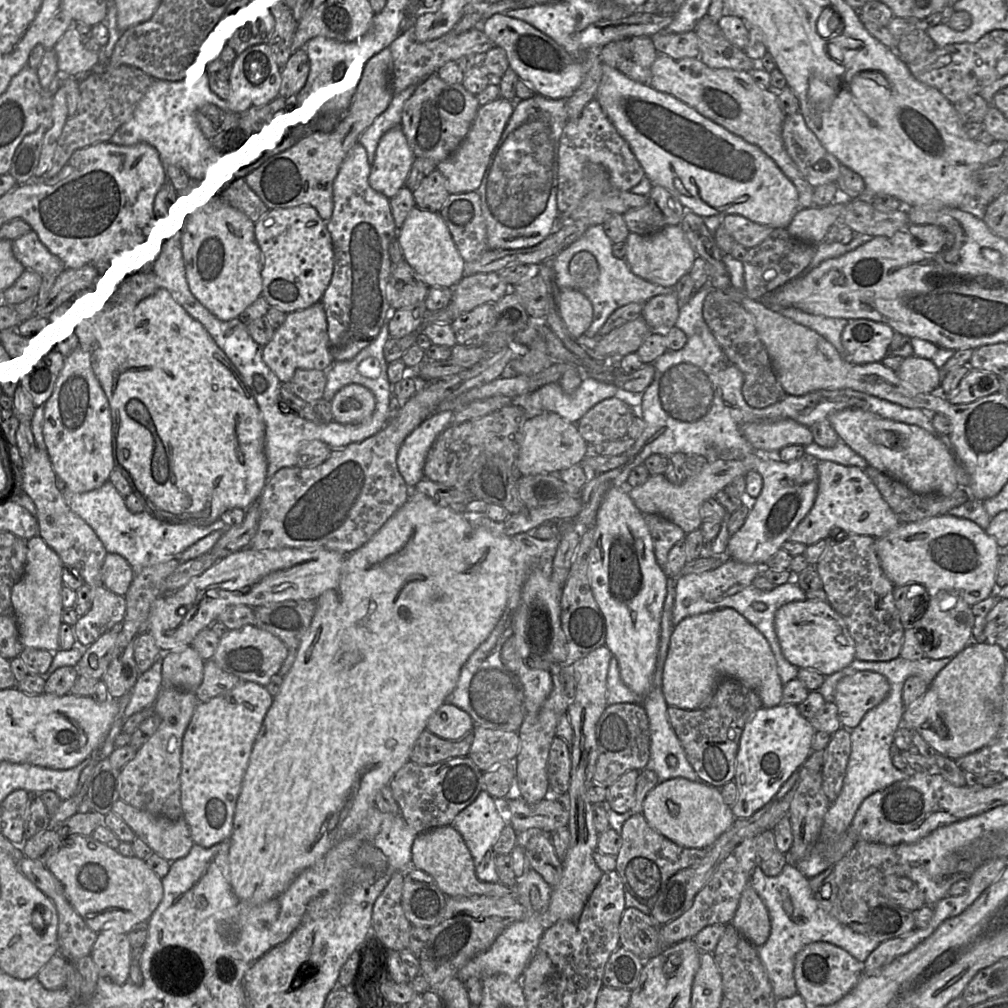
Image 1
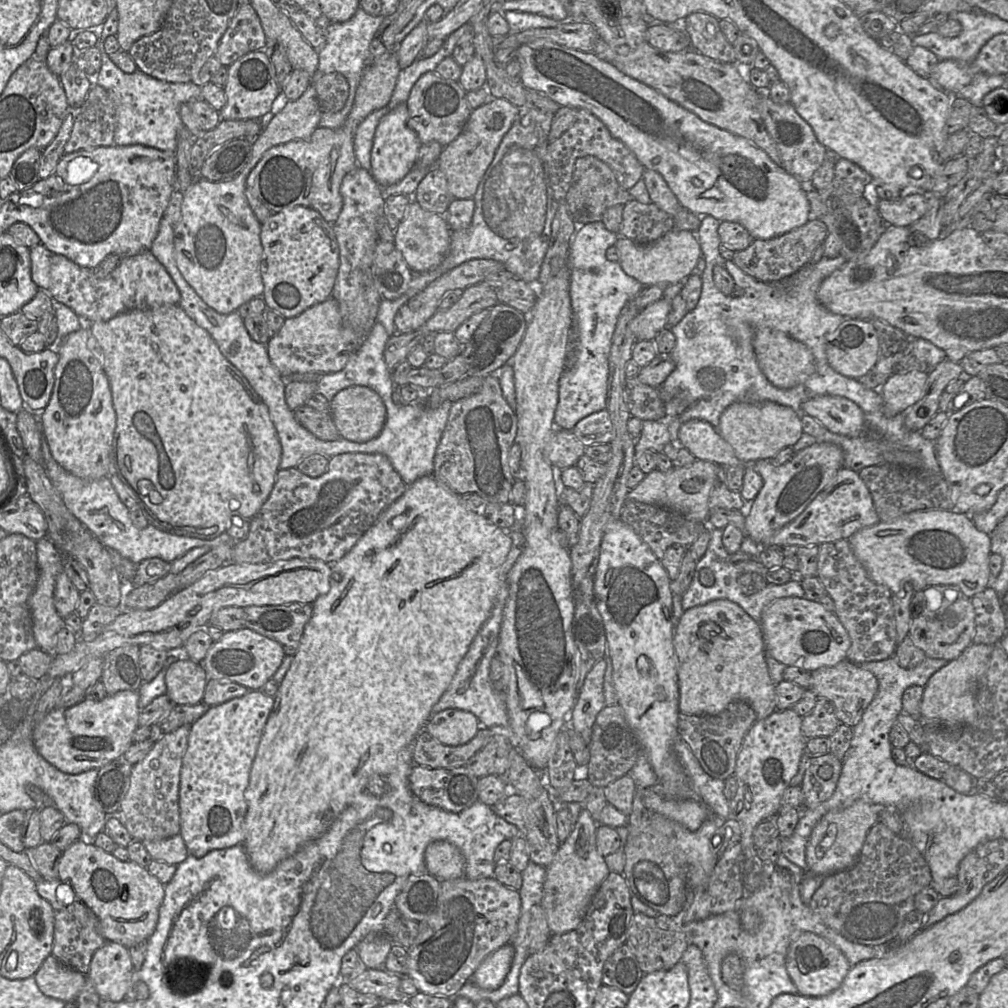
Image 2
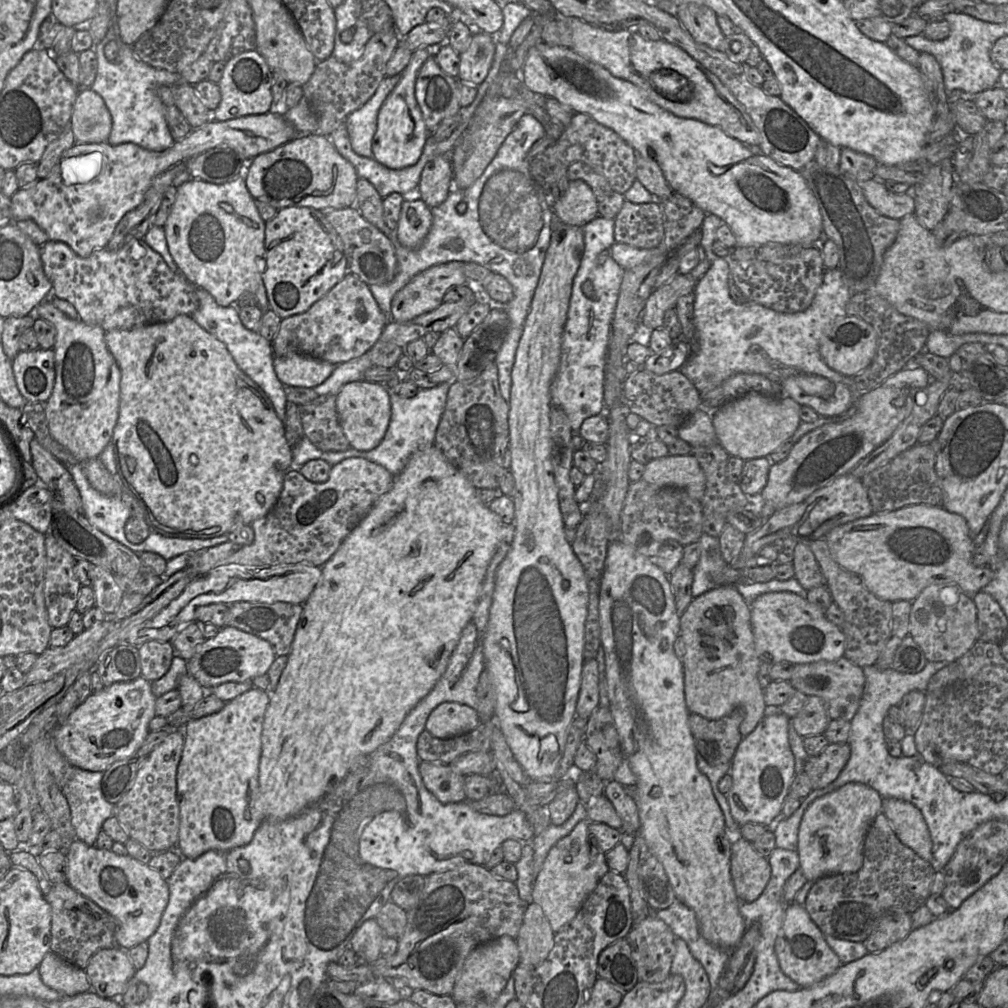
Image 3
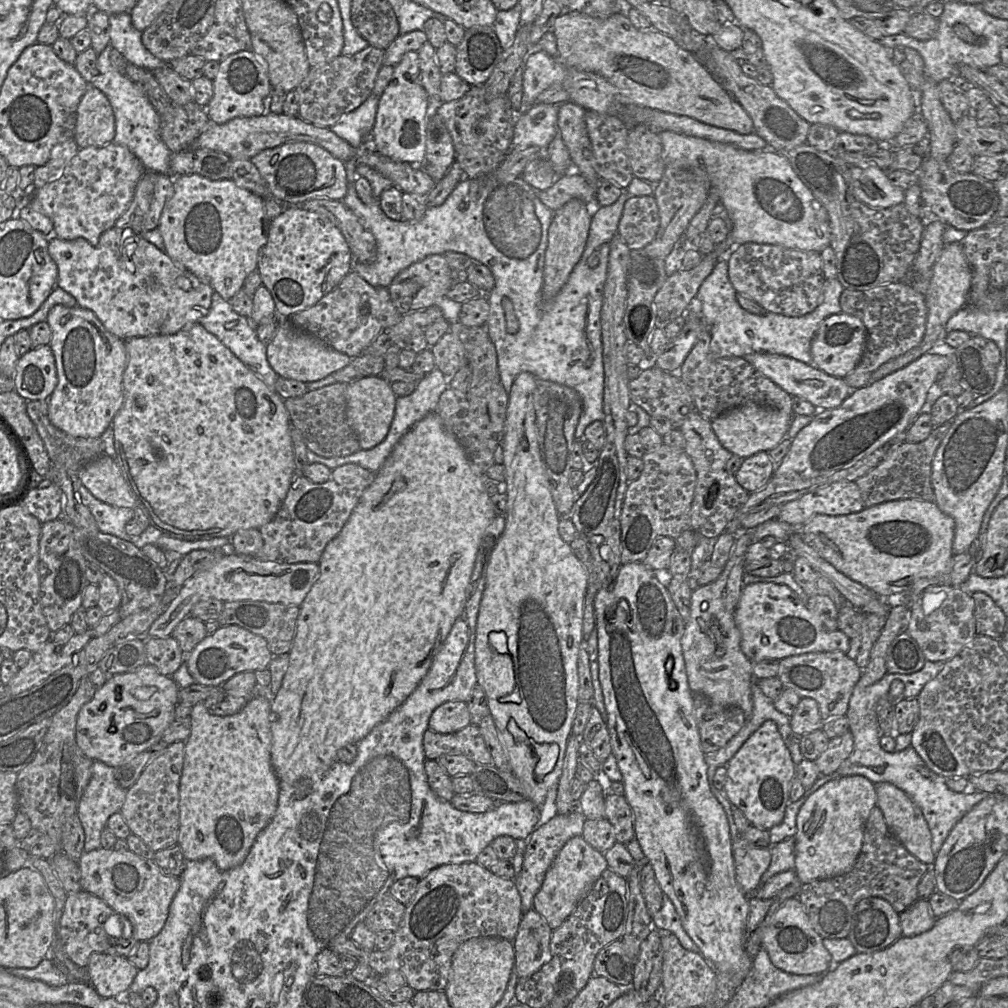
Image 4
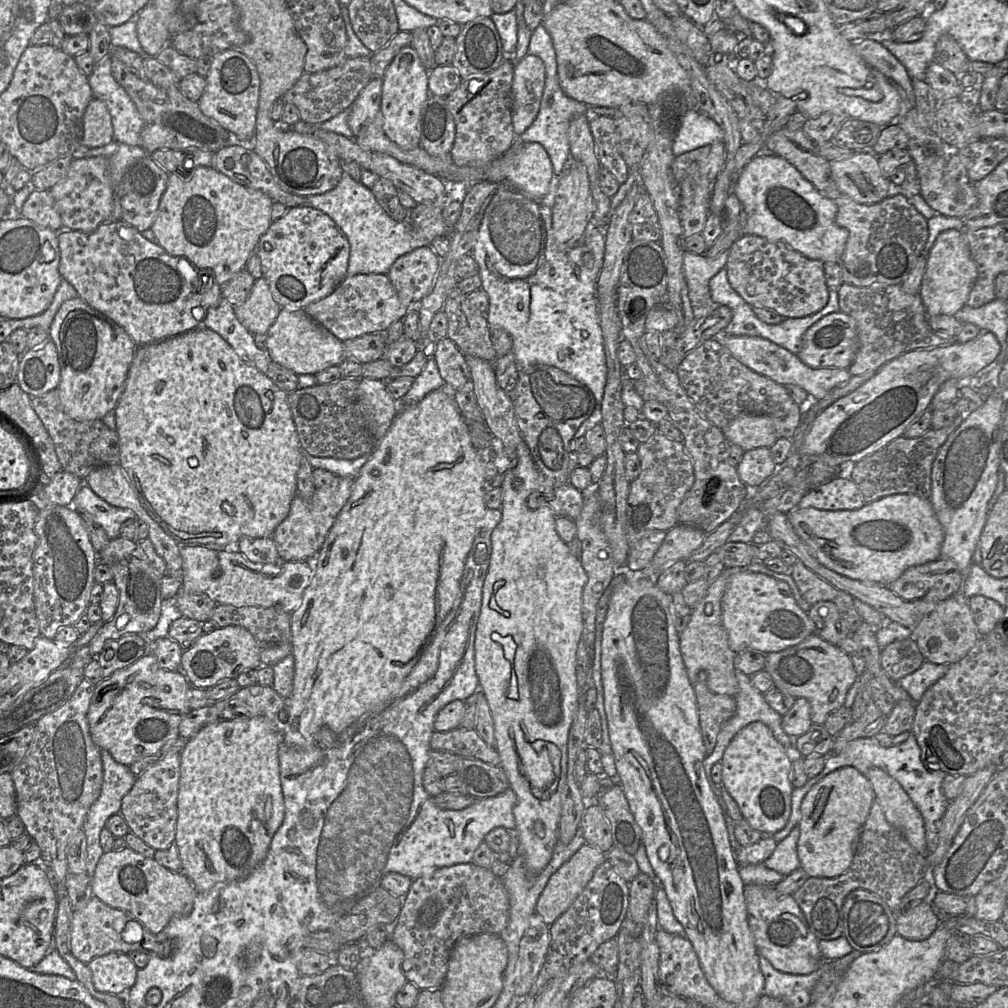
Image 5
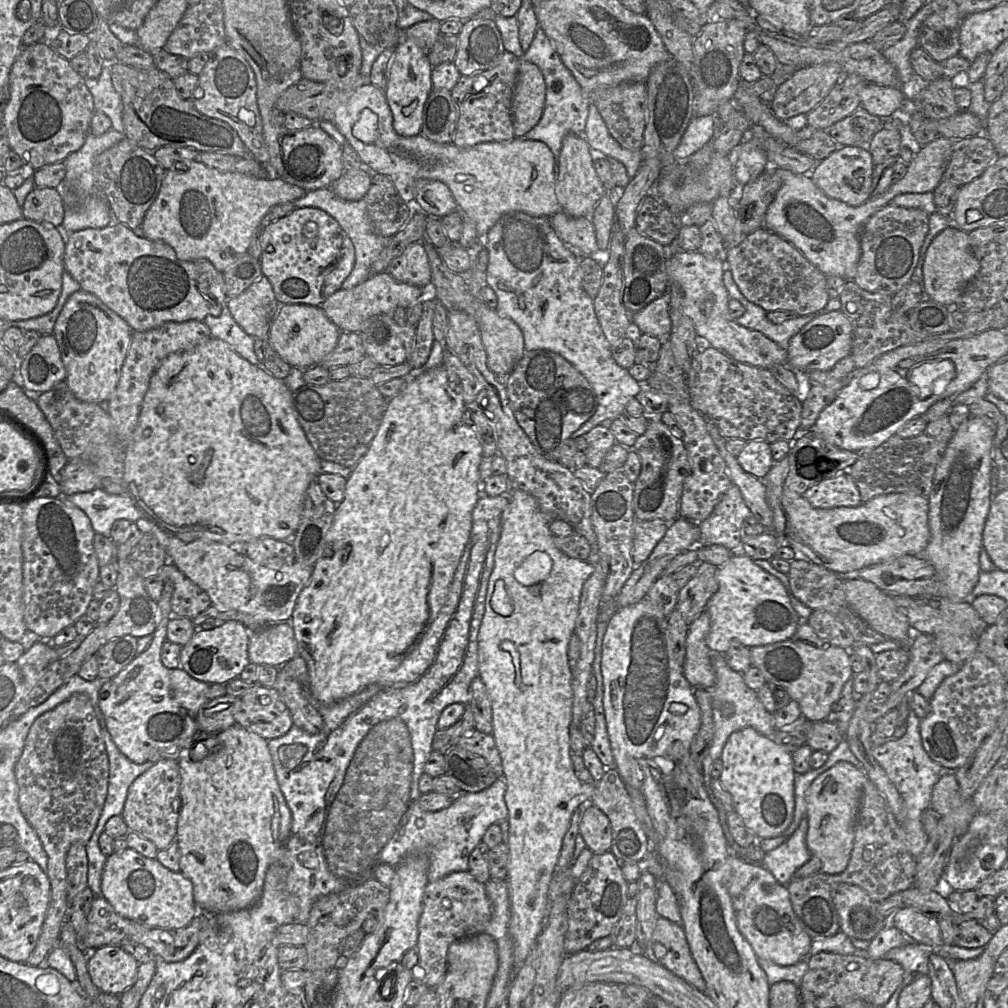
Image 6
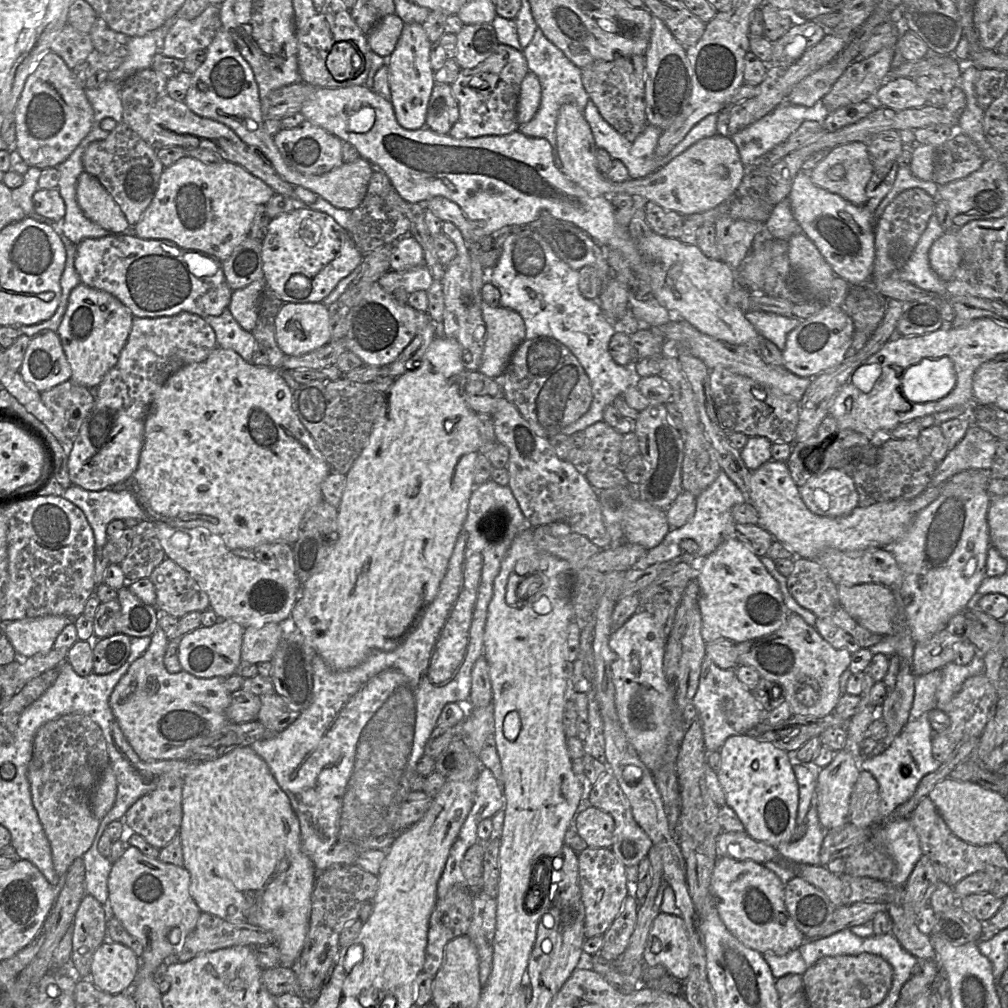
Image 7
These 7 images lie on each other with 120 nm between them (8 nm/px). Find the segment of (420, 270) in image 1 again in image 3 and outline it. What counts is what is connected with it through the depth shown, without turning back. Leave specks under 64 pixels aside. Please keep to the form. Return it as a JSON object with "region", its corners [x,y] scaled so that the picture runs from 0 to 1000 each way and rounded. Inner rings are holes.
{"region":[[[412,190],[399,202],[393,228],[396,240],[406,247],[415,246],[426,231],[429,220],[428,206]]]}

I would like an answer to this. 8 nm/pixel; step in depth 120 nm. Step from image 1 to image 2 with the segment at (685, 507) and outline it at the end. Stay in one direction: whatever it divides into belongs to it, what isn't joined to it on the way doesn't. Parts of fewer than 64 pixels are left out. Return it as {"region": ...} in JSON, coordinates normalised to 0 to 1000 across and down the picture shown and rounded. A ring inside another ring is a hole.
{"region":[[[690,455],[683,463],[667,464],[661,468],[648,466],[622,490],[622,495],[647,500],[671,507],[684,516],[701,518],[702,496],[712,472],[714,461]]]}

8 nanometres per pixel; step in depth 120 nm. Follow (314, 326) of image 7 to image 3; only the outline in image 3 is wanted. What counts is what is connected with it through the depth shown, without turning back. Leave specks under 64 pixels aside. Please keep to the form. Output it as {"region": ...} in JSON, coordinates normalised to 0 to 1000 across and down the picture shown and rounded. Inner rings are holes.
{"region":[[[296,349],[273,353],[273,370],[282,383],[312,385],[319,381],[334,362]]]}

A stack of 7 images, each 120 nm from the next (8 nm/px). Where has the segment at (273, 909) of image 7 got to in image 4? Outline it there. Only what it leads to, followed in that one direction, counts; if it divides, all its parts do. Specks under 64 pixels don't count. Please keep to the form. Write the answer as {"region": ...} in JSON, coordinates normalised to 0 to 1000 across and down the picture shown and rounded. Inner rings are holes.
{"region":[[[269,690],[250,691],[236,707],[227,710],[208,708],[201,696],[190,700],[189,727],[184,735],[183,758],[179,773],[177,838],[185,854],[210,853],[219,864],[239,858],[257,826],[273,809],[278,777],[269,758]]]}

